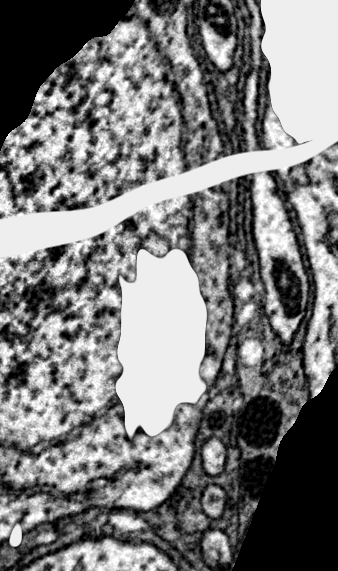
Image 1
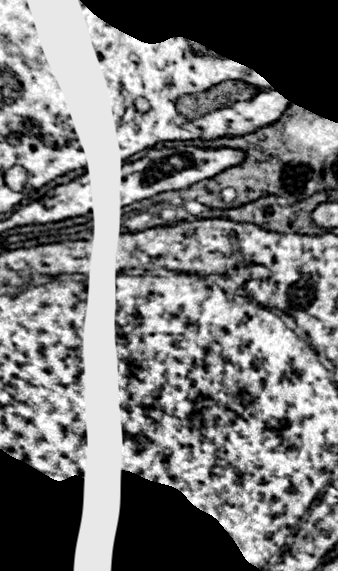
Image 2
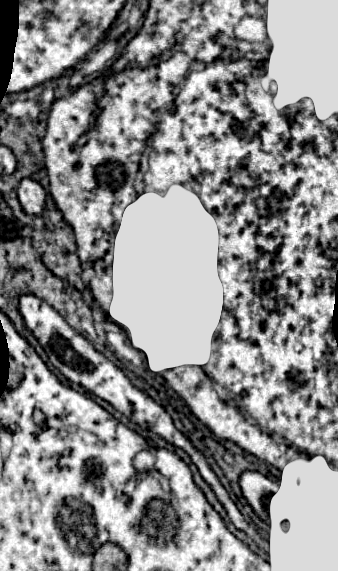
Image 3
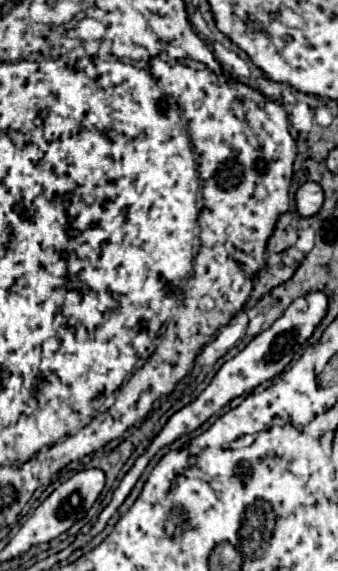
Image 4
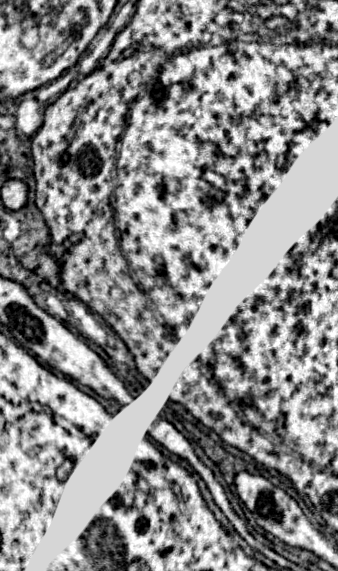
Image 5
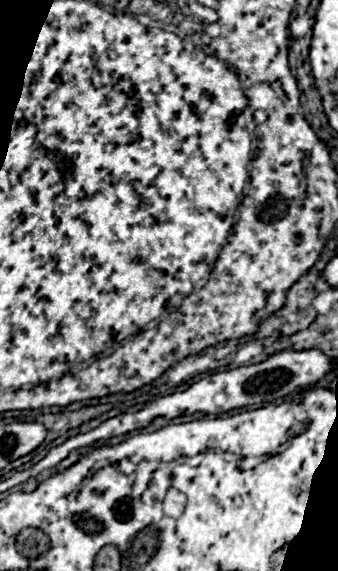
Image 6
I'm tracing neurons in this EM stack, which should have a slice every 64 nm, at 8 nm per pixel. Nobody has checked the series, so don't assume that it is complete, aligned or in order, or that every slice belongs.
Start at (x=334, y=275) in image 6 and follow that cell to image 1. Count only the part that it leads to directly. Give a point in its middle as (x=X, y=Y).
(x=213, y=456)

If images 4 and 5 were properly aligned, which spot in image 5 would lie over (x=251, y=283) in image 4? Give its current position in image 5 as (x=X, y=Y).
(x=68, y=270)

